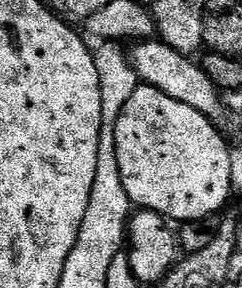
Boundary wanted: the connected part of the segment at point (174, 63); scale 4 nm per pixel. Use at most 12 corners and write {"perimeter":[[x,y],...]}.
{"perimeter":[[161,39],[129,56],[142,84],[222,122],[224,98],[198,60]]}

